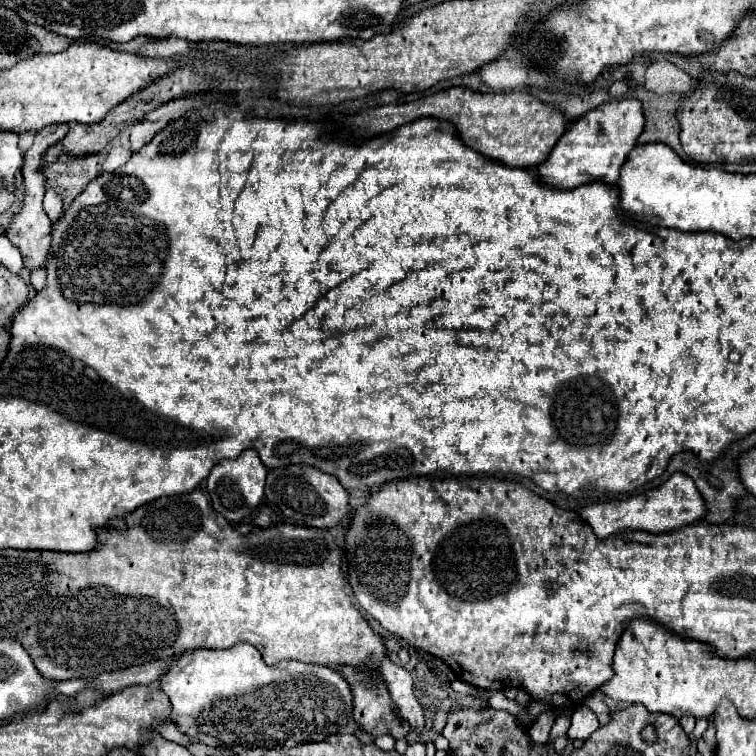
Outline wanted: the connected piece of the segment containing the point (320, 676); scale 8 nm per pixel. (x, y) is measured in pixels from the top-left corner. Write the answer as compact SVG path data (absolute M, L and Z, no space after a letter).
M237 643L229 649L195 649L193 653L185 653L177 659L177 663L173 665L173 669L161 677L161 689L169 695L171 699L171 721L175 725L179 725L181 733L189 735L193 741L199 741L199 743L205 743L205 745L211 745L211 747L223 747L223 749L231 749L235 745L241 745L241 747L267 747L267 749L273 749L273 747L295 747L295 745L301 745L301 743L317 743L317 741L323 741L325 737L331 737L331 735L337 735L341 733L343 729L343 721L349 719L353 715L353 691L349 687L349 683L343 679L343 675L337 671L337 669L331 669L331 667L323 667L323 665L311 665L311 663L301 663L301 661L281 661L273 667L265 665L261 653L251 645L251 643Z

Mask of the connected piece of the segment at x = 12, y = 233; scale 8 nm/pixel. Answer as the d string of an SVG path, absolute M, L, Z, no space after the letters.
M61 123L61 125L51 125L51 127L45 127L43 131L37 133L33 145L29 147L29 151L25 153L25 163L23 163L23 187L25 187L25 199L23 199L23 205L21 209L15 213L15 217L11 219L5 235L7 239L21 251L21 257L23 257L23 265L27 269L35 269L35 267L43 267L45 265L45 257L49 253L49 245L51 245L51 221L49 217L45 215L43 211L43 195L45 195L45 175L43 175L43 169L45 169L45 161L43 161L43 155L49 147L57 145L69 131L69 125L67 123Z

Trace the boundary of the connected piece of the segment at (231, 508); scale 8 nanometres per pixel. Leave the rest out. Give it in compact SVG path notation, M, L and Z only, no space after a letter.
M249 449L243 451L237 459L225 459L217 463L205 481L205 489L219 515L223 515L227 521L243 521L251 517L251 513L259 507L265 493L265 477L267 477L265 465L261 463L257 451Z

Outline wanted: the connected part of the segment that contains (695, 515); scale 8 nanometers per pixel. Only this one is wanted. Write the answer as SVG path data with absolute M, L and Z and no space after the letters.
M673 473L661 487L621 499L621 501L609 501L609 503L595 503L581 509L581 517L591 525L595 535L599 539L605 539L613 533L631 529L631 531L645 531L645 533L671 533L679 531L687 525L693 525L701 521L707 515L707 505L697 491L691 477L685 473Z

